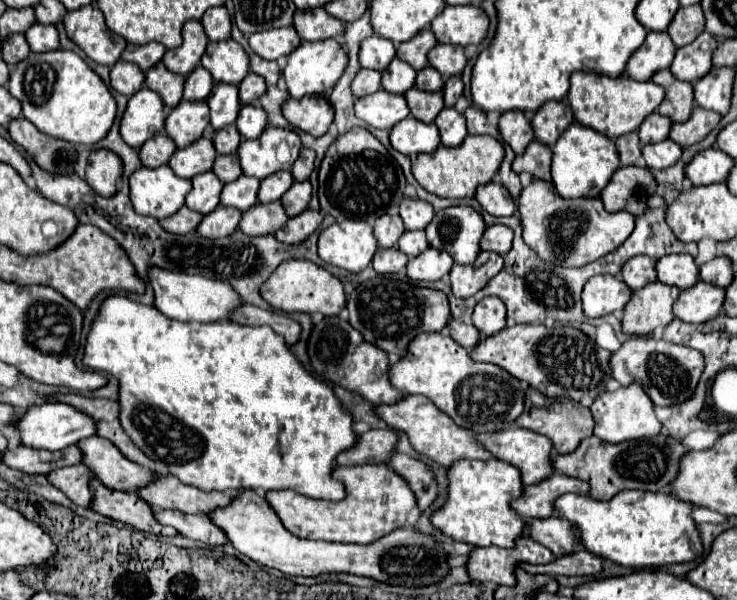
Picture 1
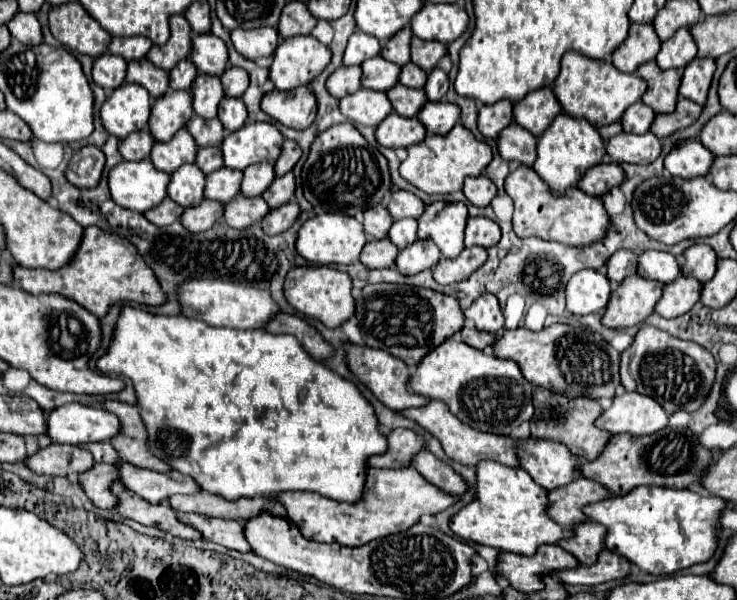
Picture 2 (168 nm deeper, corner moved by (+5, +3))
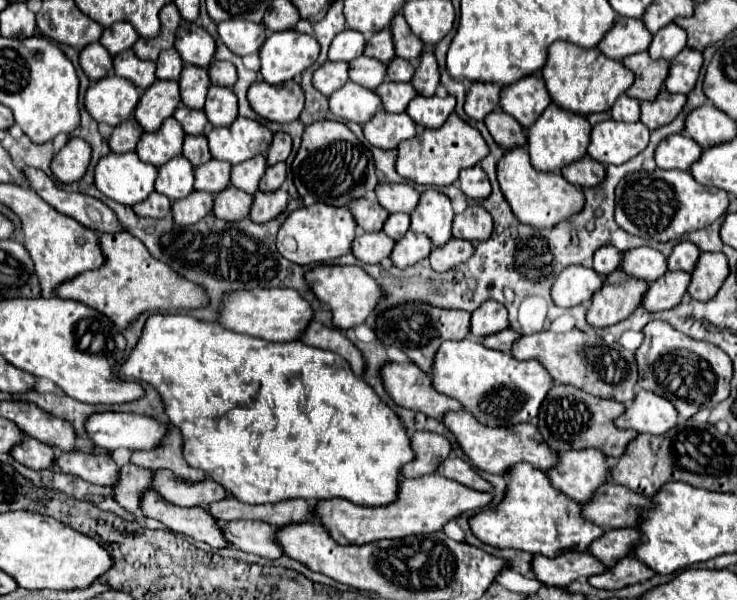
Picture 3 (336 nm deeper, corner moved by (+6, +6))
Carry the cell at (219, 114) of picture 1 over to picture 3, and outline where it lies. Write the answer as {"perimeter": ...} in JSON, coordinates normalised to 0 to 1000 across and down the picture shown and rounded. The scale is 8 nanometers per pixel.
{"perimeter":[[[251,105],[240,138],[243,138],[246,168],[248,168],[256,182],[275,182],[278,162],[281,162],[281,148],[284,148],[284,142],[286,142],[281,118],[273,115],[273,112],[265,112],[265,108]]]}

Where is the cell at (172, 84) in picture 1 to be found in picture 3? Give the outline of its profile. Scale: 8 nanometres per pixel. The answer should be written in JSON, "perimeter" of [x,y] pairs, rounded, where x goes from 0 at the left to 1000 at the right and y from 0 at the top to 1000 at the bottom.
{"perimeter":[[[178,82],[153,95],[153,122],[175,132],[186,148],[199,148],[210,128],[210,105],[189,98]]]}

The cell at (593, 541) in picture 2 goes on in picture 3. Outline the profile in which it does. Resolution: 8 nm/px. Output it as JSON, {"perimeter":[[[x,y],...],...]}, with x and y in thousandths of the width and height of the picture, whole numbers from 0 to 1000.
{"perimeter":[[[829,882],[818,895],[802,905],[799,922],[807,925],[821,945],[837,942],[845,928],[856,925],[862,908],[870,902],[870,888],[864,882]]]}

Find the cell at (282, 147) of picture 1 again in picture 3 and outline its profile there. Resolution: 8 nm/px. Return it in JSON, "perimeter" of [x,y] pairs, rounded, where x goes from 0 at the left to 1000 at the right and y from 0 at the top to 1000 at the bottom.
{"perimeter":[[[322,195],[313,208],[305,212],[289,212],[281,225],[284,252],[289,265],[311,268],[311,272],[327,272],[346,258],[360,258],[365,248],[370,222],[335,195]]]}

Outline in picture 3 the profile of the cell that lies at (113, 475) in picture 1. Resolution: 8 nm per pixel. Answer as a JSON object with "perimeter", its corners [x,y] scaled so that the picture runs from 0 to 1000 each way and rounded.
{"perimeter":[[[210,785],[210,788],[213,802],[208,802],[208,815],[243,845],[284,845],[286,838],[311,828],[308,815],[292,805],[289,798],[259,805],[240,798],[229,785]]]}

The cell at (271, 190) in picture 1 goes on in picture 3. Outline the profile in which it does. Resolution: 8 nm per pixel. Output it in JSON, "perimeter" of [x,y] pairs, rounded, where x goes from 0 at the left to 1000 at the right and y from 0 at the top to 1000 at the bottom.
{"perimeter":[[[357,258],[341,262],[338,268],[330,268],[330,272],[322,272],[313,278],[313,305],[322,315],[330,315],[332,322],[343,325],[349,318],[349,308],[354,302],[360,282],[362,282],[362,268]]]}

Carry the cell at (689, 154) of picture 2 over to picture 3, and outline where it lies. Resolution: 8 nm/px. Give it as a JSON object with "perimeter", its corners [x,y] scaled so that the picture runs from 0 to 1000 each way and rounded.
{"perimeter":[[[924,222],[902,228],[889,248],[889,272],[894,282],[924,282],[935,285],[940,268],[951,258],[951,245]]]}

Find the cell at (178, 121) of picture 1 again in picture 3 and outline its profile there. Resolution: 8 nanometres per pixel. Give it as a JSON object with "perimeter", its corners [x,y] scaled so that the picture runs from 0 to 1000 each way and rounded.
{"perimeter":[[[213,132],[189,162],[189,172],[183,178],[183,198],[197,218],[213,218],[213,212],[218,212],[218,205],[235,192],[243,172],[246,162],[240,135]]]}

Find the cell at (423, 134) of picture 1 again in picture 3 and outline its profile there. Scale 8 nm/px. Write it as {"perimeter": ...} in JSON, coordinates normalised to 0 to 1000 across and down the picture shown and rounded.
{"perimeter":[[[517,182],[493,208],[493,225],[506,245],[528,252],[536,248],[541,235],[563,228],[566,208],[552,188],[531,192]]]}

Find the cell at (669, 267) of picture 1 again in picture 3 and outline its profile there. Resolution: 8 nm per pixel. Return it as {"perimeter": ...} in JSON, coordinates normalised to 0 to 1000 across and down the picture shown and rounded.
{"perimeter":[[[883,412],[853,415],[853,422],[848,422],[843,432],[843,448],[862,465],[872,465],[872,468],[883,472],[891,462],[897,462],[897,455],[905,452],[902,425]]]}

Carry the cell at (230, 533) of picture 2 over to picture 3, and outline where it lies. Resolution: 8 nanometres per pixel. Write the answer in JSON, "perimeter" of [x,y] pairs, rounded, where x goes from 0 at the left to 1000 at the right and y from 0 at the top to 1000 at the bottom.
{"perimeter":[[[313,868],[300,872],[300,882],[313,905],[313,912],[322,912],[335,922],[346,922],[362,932],[379,932],[384,928],[384,915],[373,902],[376,882],[365,872],[354,868]]]}

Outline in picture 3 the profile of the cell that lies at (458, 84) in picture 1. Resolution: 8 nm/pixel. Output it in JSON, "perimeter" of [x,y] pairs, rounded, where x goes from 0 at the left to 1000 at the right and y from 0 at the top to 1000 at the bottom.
{"perimeter":[[[579,78],[574,82],[574,88],[569,95],[569,112],[563,115],[563,125],[558,132],[558,142],[574,162],[590,158],[590,148],[596,142],[596,115],[593,115],[593,102],[590,102],[588,85],[579,82]]]}

